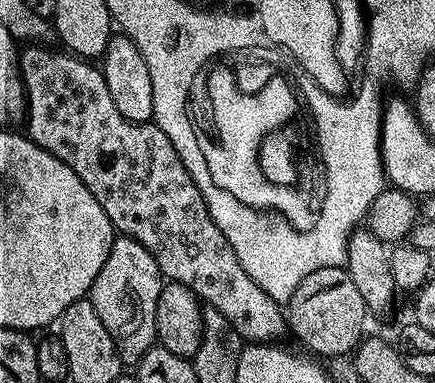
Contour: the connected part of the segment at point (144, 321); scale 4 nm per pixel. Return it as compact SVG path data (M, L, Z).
M114 238L113 249L107 257L103 269L99 269L99 277L95 277L87 298L93 304L95 313L99 313L99 321L103 321L103 325L107 325L117 346L117 354L121 356L122 364L136 365L140 363L142 357L157 343L157 302L161 296L162 286L161 267L149 250L134 239Z

